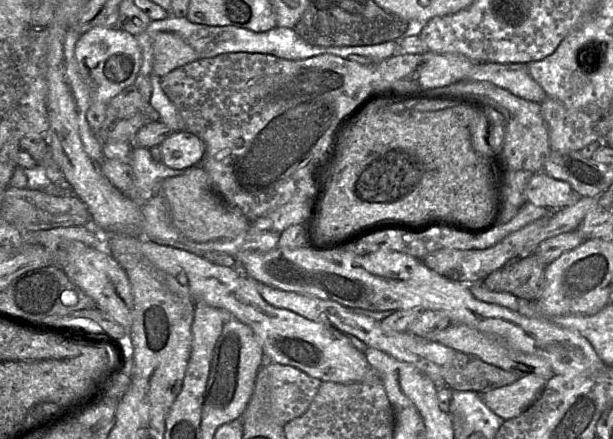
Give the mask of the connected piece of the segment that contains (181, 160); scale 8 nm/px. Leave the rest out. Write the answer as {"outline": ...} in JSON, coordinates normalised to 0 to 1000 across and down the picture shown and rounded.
{"outline":[[[307,298],[279,301],[258,333],[263,367],[287,387],[303,387],[326,374],[333,360],[333,323]]]}

